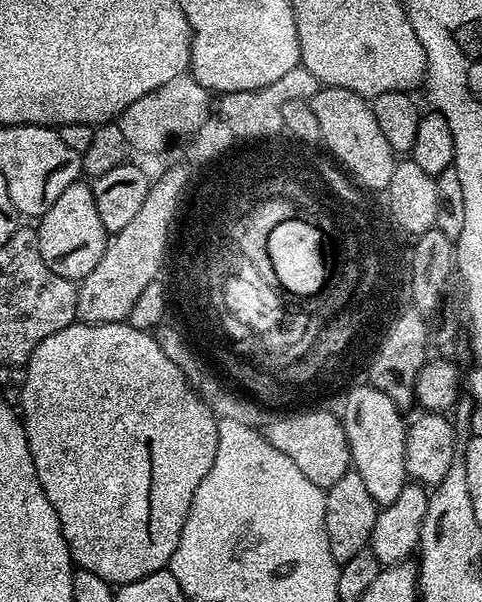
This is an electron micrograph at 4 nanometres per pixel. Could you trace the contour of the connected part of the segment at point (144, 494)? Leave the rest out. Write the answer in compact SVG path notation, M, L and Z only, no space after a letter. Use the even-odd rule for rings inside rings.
M77 320L73 322L72 325L62 328L62 332L54 332L54 336L46 336L46 340L42 340L42 344L38 344L38 348L34 348L34 352L28 357L26 369L23 371L23 373L25 372L24 387L20 390L20 406L18 402L18 410L22 415L26 440L30 444L30 456L34 460L34 468L38 472L40 486L46 492L46 496L50 500L54 512L58 512L60 531L66 540L69 552L72 553L73 563L75 563L79 569L94 572L94 576L102 576L102 580L106 580L109 584L123 584L125 582L133 582L134 580L142 580L146 576L150 576L154 572L158 572L167 567L168 561L174 556L174 548L178 548L178 540L182 536L182 528L186 524L186 516L190 512L190 504L194 500L194 492L198 492L198 484L202 484L202 480L206 480L206 472L210 472L210 468L214 464L214 456L218 452L217 415L212 415L211 408L206 404L208 402L201 397L197 391L197 387L184 375L183 369L181 369L179 365L176 367L177 359L165 354L161 343L157 340L155 342L155 340L151 338L152 336L153 335L147 330L139 330L133 326L129 326L127 321L82 322Z

